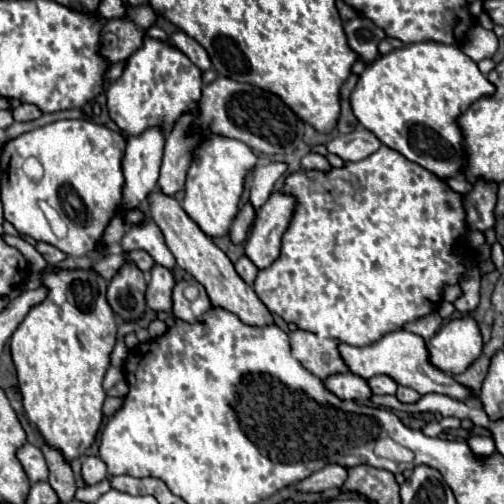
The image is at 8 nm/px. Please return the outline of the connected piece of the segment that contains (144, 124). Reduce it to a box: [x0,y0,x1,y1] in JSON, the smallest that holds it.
[105,38,201,136]

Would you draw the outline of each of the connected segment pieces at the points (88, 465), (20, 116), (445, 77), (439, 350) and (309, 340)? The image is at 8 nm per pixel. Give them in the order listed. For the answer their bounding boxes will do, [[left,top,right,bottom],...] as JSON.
[[81,456,107,486],[11,104,43,122],[351,42,495,178],[427,316,481,376],[289,330,347,378]]

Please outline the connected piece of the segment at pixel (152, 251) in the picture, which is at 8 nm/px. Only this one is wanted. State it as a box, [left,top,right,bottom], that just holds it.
[121,218,175,270]

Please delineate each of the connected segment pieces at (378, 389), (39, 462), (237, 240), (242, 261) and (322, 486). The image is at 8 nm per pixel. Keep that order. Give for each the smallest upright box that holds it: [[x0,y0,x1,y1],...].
[[369,376,397,394],[17,444,47,484],[229,204,255,244],[235,256,257,286],[293,464,347,492]]

